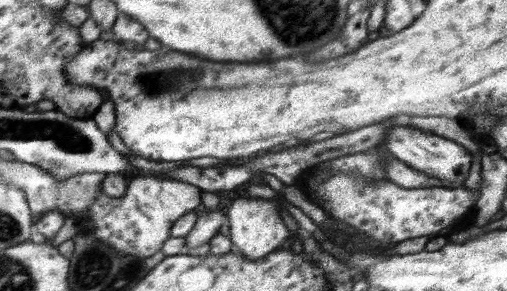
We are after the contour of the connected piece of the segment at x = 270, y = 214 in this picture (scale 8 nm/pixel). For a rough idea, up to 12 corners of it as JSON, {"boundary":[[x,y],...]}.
{"boundary":[[234,200],[234,249],[248,260],[280,249],[290,231],[276,200]]}

